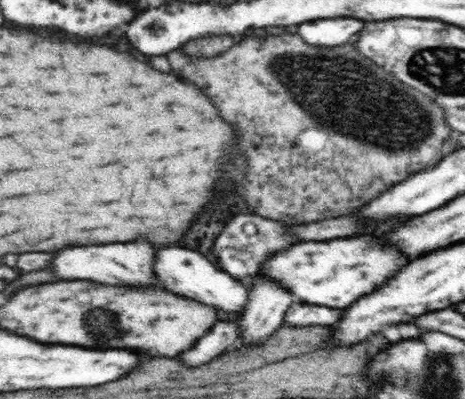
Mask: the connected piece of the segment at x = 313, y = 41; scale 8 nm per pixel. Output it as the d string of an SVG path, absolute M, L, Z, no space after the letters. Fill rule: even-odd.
M327 18L327 20L315 20L305 22L297 26L297 32L303 40L311 46L341 46L349 43L351 36L355 36L365 22L357 18Z

